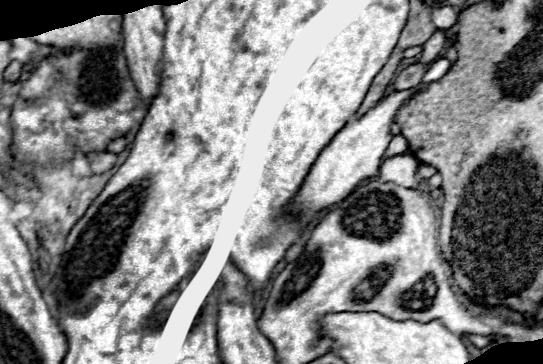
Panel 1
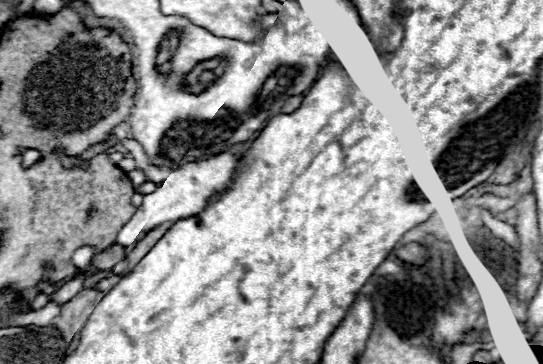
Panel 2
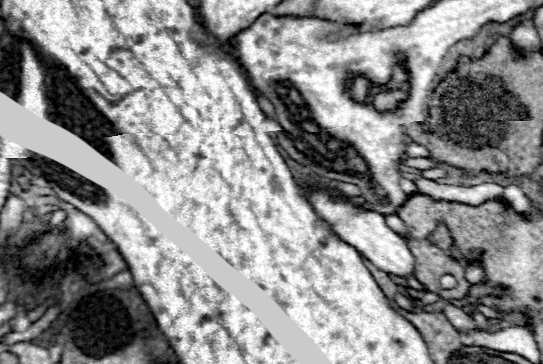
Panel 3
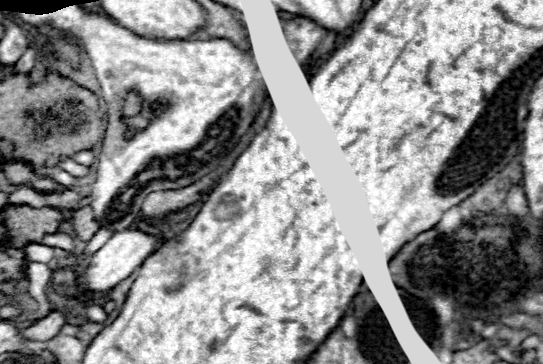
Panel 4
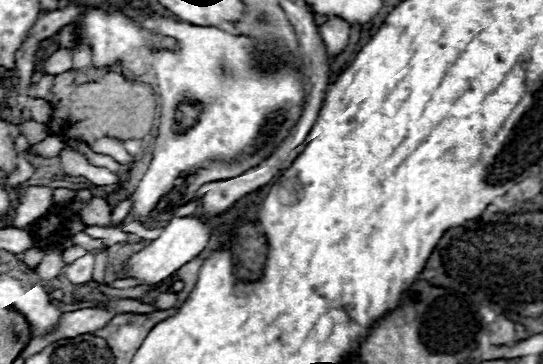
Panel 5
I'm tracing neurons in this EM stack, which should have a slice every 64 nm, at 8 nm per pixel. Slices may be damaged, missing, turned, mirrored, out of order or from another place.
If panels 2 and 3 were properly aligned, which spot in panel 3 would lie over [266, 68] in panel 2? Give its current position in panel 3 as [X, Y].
[296, 86]

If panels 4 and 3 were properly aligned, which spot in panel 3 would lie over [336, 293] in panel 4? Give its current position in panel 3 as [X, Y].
[160, 286]

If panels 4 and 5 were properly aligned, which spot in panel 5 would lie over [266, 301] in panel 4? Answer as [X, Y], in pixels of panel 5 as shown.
[334, 285]

